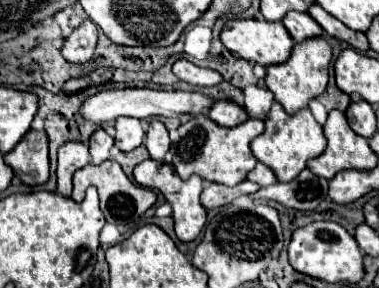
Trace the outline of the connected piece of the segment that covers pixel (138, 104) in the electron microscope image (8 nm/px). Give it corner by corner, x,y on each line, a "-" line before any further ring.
121,88
121,90
101,90
81,104
81,118
91,124
103,124
117,120
119,116
133,116
133,118
149,118
149,116
181,116
181,114
199,114
207,106
213,106
213,100
199,94
199,92
163,92
163,90
149,90
149,88

